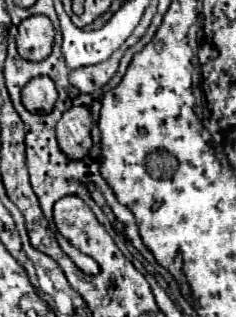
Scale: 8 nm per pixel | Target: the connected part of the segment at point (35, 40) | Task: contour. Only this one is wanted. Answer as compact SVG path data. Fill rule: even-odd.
M30 16L18 26L18 54L26 60L44 60L54 46L56 30L46 16Z

